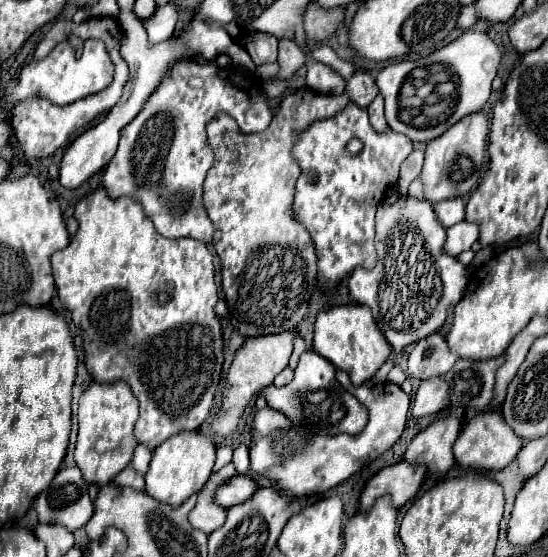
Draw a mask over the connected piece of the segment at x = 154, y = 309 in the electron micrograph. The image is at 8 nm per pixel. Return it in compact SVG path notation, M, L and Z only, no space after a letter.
M103 188L89 194L87 204L83 204L83 200L79 200L73 216L79 222L79 230L71 238L69 246L63 248L61 252L57 252L51 258L51 266L53 266L53 278L55 278L55 286L57 286L57 294L59 294L61 304L71 312L73 324L83 330L83 334L85 334L83 340L95 344L95 348L97 348L97 350L85 350L87 370L91 372L95 382L123 380L131 386L135 398L139 400L139 420L135 424L135 438L137 438L137 442L147 444L151 450L157 448L159 444L163 444L173 434L179 434L183 430L197 430L211 414L215 392L217 392L217 386L219 386L219 380L221 380L221 368L223 368L223 328L221 328L221 324L215 316L215 310L213 310L219 296L217 296L217 286L215 286L215 276L213 276L213 256L211 256L211 252L199 240L191 240L191 238L169 240L169 238L159 236L137 200L133 200L133 198L113 200L113 198L107 196L107 192Z

